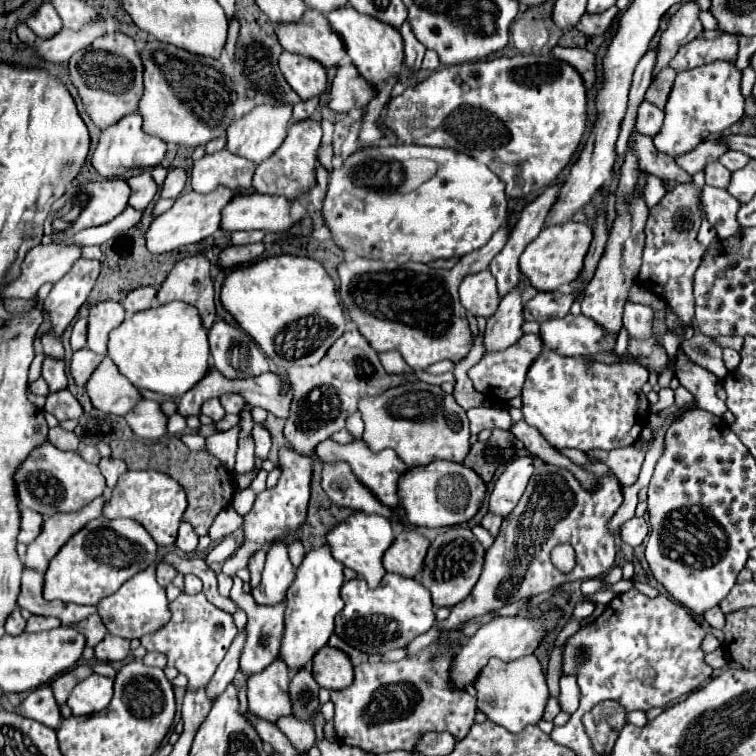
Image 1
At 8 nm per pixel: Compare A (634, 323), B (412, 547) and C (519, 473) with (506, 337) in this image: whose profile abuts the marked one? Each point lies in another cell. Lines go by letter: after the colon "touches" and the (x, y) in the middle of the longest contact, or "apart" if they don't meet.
A: apart
B: apart
C: apart

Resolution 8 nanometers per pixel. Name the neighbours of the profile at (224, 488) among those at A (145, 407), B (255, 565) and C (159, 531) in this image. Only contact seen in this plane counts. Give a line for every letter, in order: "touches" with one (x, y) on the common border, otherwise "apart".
A: touches (149, 440)
B: apart
C: touches (172, 479)

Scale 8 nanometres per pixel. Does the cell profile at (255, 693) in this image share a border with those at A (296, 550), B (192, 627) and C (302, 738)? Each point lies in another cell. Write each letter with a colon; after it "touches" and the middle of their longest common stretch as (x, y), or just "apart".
A: apart
B: apart
C: touches (282, 716)

